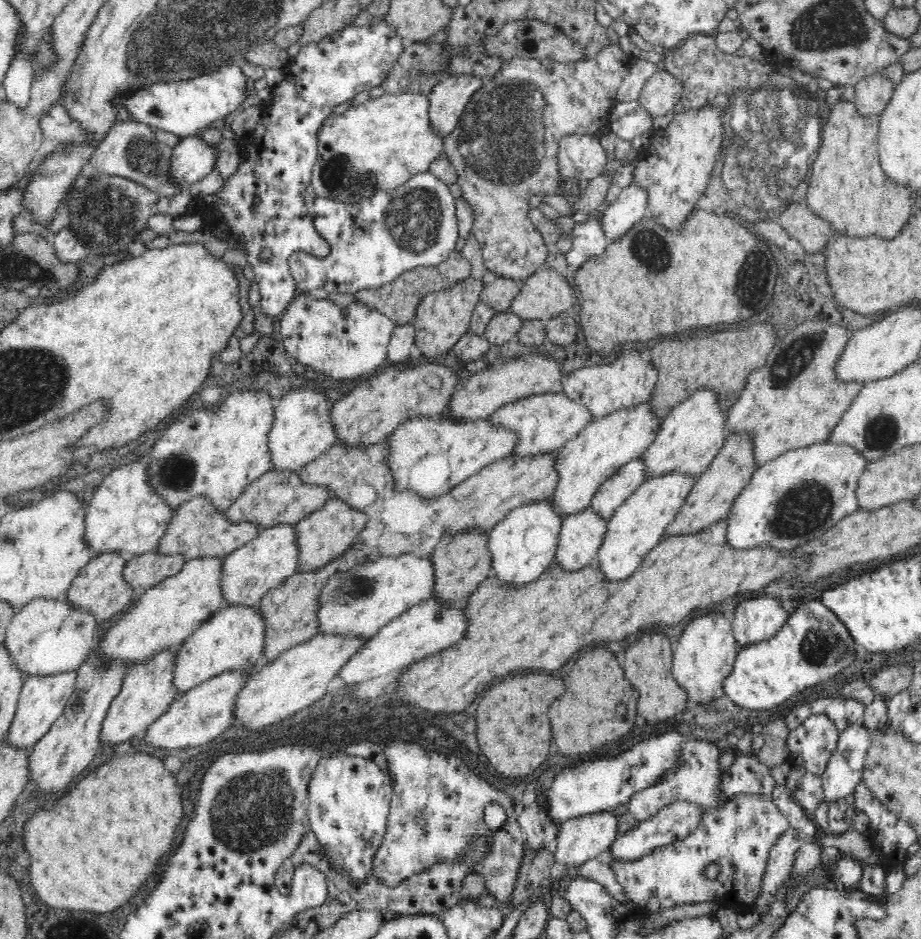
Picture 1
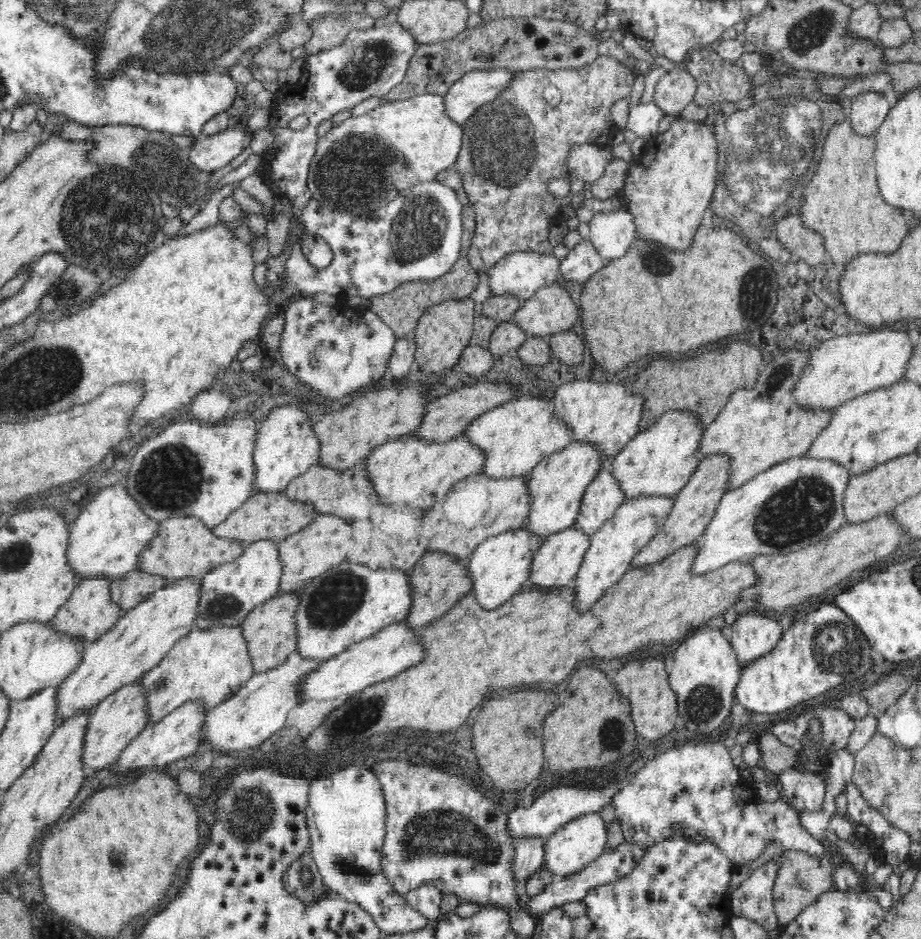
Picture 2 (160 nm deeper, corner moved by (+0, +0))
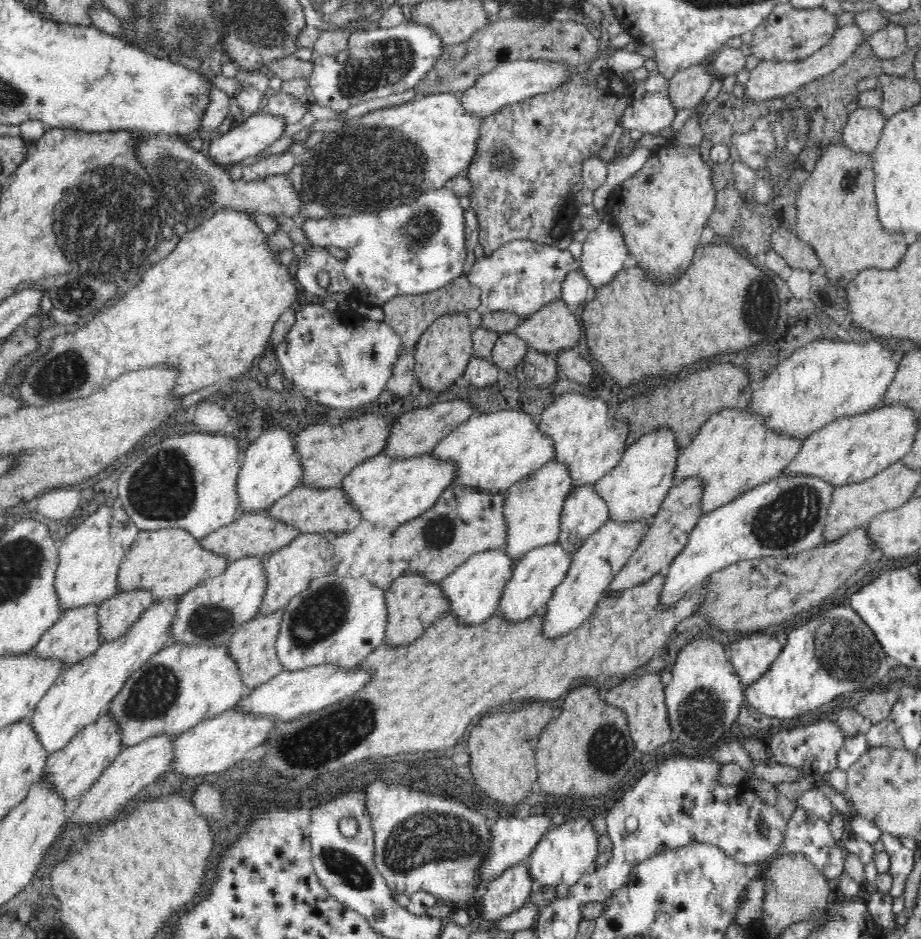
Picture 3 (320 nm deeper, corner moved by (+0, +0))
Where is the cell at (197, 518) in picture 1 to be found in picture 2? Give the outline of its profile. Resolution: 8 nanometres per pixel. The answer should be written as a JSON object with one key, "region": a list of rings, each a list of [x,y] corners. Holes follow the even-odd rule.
{"region":[[[182,515],[160,521],[160,530],[140,556],[140,568],[143,572],[157,573],[167,578],[167,581],[178,580],[188,576],[204,578],[218,565],[236,560],[245,549],[246,542],[240,539],[230,539],[214,533],[200,517]]]}

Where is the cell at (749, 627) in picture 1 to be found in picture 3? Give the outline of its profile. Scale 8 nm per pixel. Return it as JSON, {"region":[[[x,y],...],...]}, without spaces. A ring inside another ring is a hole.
{"region":[[[752,631],[751,633],[742,634],[736,642],[726,646],[729,658],[734,663],[734,668],[742,681],[742,684],[750,684],[758,680],[763,672],[772,664],[772,661],[779,655],[782,650],[782,644],[776,636],[764,634],[762,631]]]}

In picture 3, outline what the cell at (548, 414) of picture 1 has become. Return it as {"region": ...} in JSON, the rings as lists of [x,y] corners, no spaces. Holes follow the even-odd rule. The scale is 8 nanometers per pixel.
{"region":[[[514,408],[472,415],[468,420],[459,424],[453,432],[450,432],[450,435],[446,436],[433,452],[435,456],[441,457],[443,460],[457,462],[458,476],[454,478],[452,486],[474,486],[493,493],[508,491],[513,484],[538,471],[538,468],[557,456],[556,442],[550,434],[541,430],[538,425],[538,417],[528,414],[528,412],[514,410]]]}

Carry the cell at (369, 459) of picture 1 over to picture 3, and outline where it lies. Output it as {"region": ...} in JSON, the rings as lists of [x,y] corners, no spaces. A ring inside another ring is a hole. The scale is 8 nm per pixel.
{"region":[[[300,482],[269,510],[274,519],[296,525],[300,533],[319,533],[324,531],[339,533],[343,530],[349,530],[349,528],[353,530],[363,519],[362,513],[358,511],[358,508],[353,504],[342,485],[324,488]]]}

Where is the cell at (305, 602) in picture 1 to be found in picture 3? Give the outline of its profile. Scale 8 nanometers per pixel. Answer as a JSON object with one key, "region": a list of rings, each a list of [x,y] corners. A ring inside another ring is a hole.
{"region":[[[285,607],[266,614],[258,612],[248,622],[241,624],[232,631],[233,635],[228,642],[228,647],[230,647],[230,653],[240,665],[242,680],[247,691],[272,680],[275,676],[285,671],[284,663],[278,657],[276,646],[284,610]]]}

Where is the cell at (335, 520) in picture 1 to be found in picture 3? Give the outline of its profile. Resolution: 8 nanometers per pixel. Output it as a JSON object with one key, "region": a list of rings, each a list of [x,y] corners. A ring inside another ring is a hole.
{"region":[[[326,531],[326,534],[322,534],[322,532],[299,532],[290,544],[264,557],[265,569],[268,574],[268,585],[266,587],[264,600],[262,600],[260,613],[271,613],[276,609],[286,607],[294,598],[294,595],[297,595],[299,592],[304,592],[304,590],[307,589],[308,583],[312,578],[316,577],[316,574],[319,574],[319,576],[322,575],[322,573],[320,573],[322,566],[332,564],[330,558],[326,560],[326,558],[322,556],[322,548],[326,548],[326,544],[328,544],[328,540],[326,540],[324,536],[328,536],[328,534],[332,534],[332,531]]]}

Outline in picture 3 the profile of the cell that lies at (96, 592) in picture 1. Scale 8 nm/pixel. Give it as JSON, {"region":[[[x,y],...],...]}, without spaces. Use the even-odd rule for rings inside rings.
{"region":[[[86,603],[63,611],[60,618],[40,637],[34,651],[47,657],[60,657],[65,666],[91,655],[102,643],[101,620],[98,603]]]}

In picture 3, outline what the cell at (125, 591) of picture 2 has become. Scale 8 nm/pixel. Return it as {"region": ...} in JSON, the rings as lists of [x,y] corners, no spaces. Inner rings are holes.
{"region":[[[146,589],[119,591],[99,604],[102,642],[120,636],[153,602],[154,593]]]}

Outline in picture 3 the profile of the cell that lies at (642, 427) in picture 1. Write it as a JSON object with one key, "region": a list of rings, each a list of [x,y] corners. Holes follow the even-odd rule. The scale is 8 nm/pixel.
{"region":[[[558,458],[546,462],[538,471],[519,480],[508,489],[505,513],[509,531],[504,548],[516,562],[533,548],[558,541],[562,512],[573,490],[574,477],[569,466]]]}

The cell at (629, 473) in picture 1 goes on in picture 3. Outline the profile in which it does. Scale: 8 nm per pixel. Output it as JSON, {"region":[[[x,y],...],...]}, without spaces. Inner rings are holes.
{"region":[[[595,484],[576,486],[566,500],[558,541],[573,553],[608,519],[610,508]]]}

